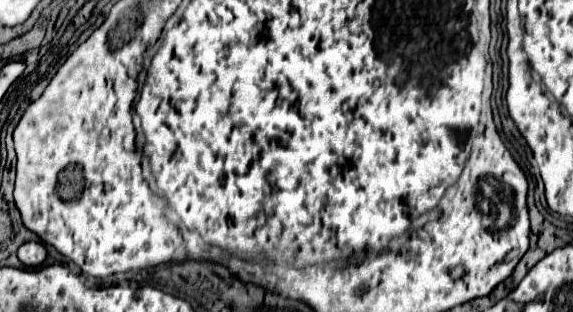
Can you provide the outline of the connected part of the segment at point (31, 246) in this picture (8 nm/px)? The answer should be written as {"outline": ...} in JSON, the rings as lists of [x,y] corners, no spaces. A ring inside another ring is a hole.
{"outline":[[[25,242],[25,244],[19,248],[17,256],[19,256],[19,260],[21,260],[25,266],[39,266],[39,264],[45,260],[47,252],[45,252],[45,246],[43,246],[41,242]]]}

